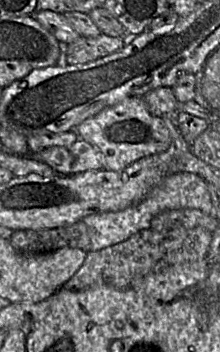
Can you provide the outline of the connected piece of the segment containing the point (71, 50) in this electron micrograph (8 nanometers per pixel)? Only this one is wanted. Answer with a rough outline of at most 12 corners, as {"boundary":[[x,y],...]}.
{"boundary":[[101,33],[68,44],[68,64],[87,63],[120,50],[126,37]]}

